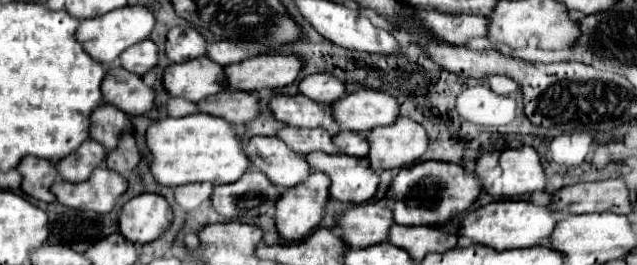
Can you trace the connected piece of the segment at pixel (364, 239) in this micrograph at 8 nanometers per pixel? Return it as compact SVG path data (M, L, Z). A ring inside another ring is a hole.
M381 202L353 206L337 218L337 226L343 230L343 240L353 248L387 242L393 224L393 212Z

